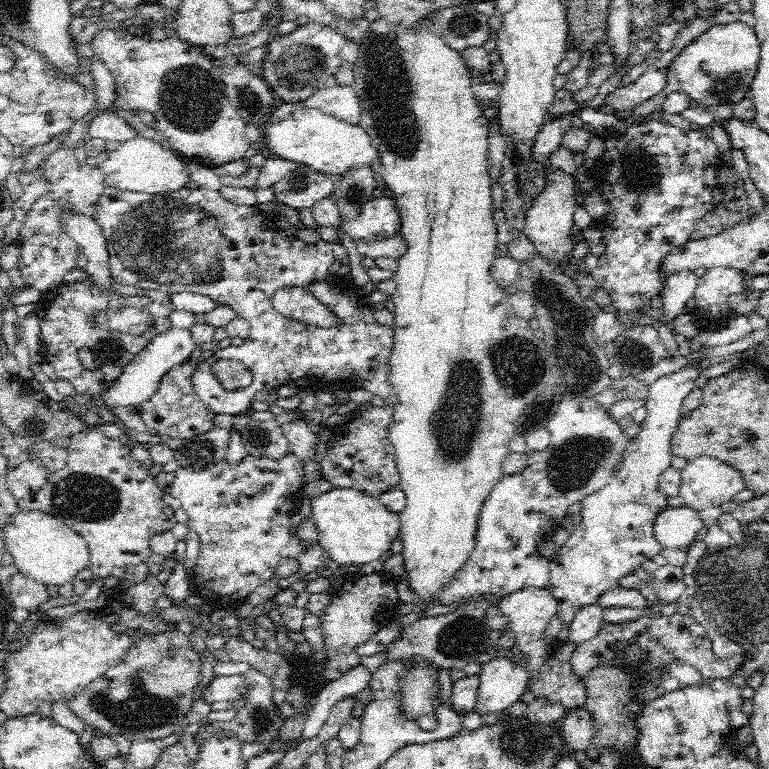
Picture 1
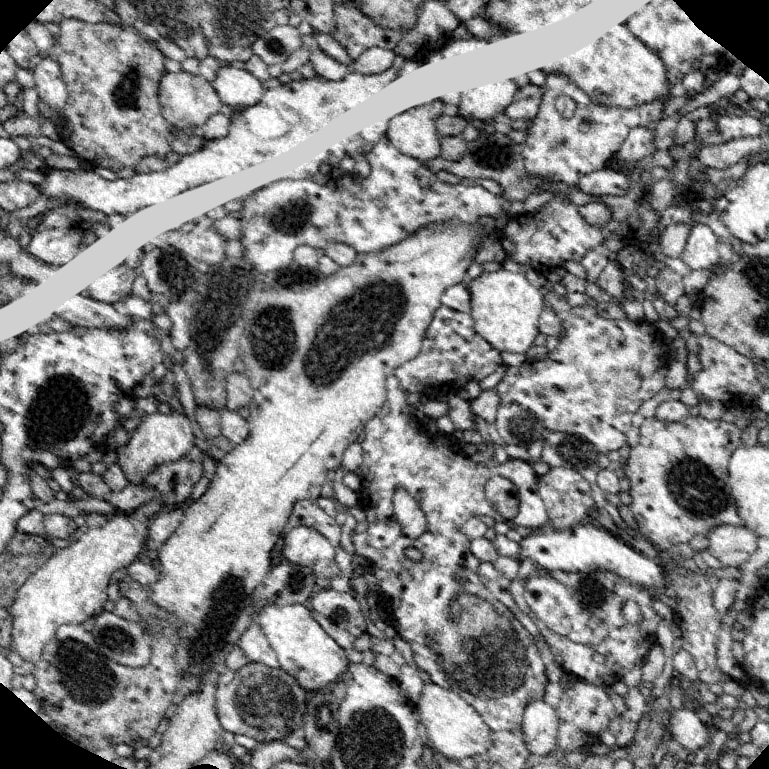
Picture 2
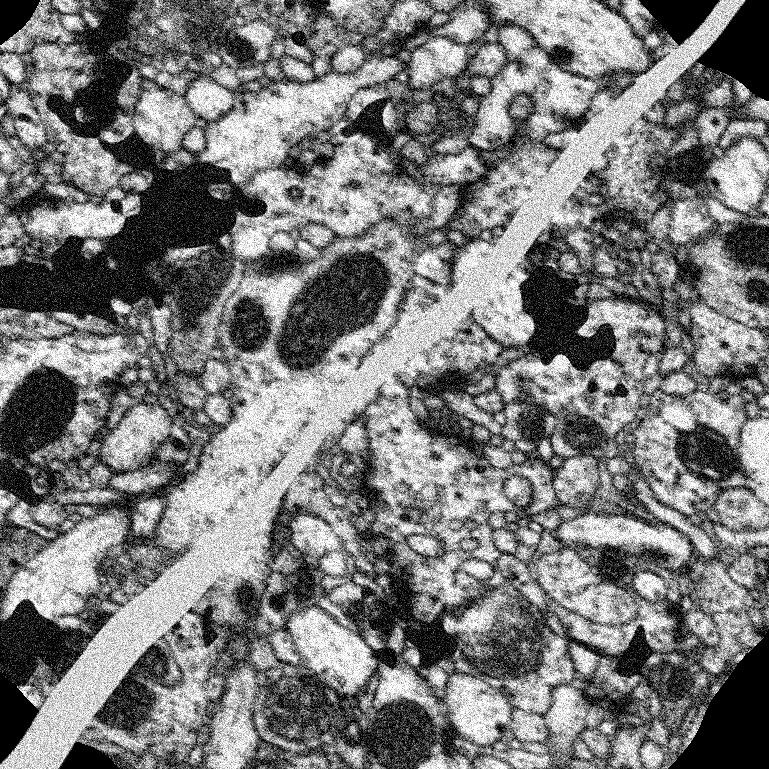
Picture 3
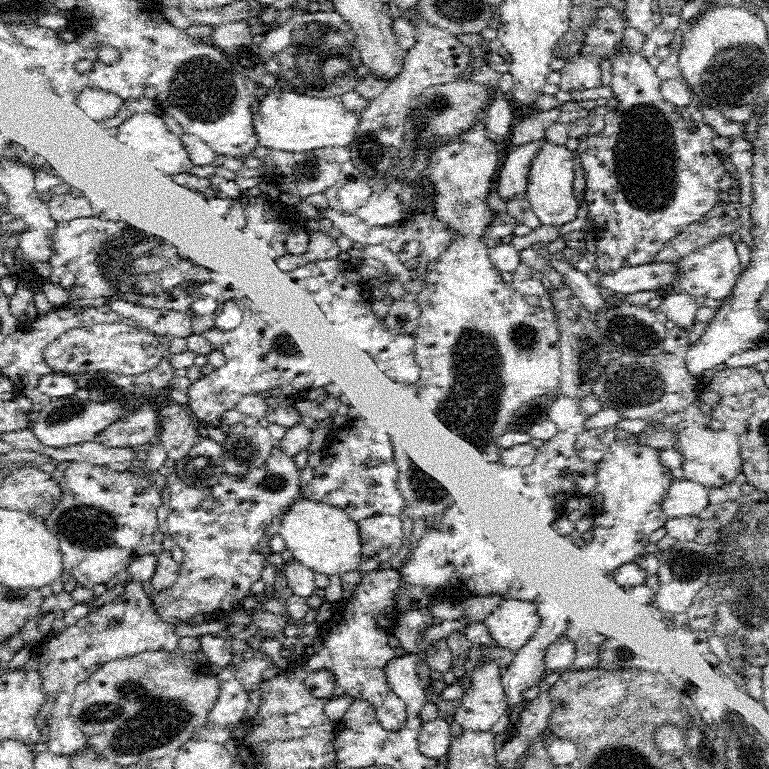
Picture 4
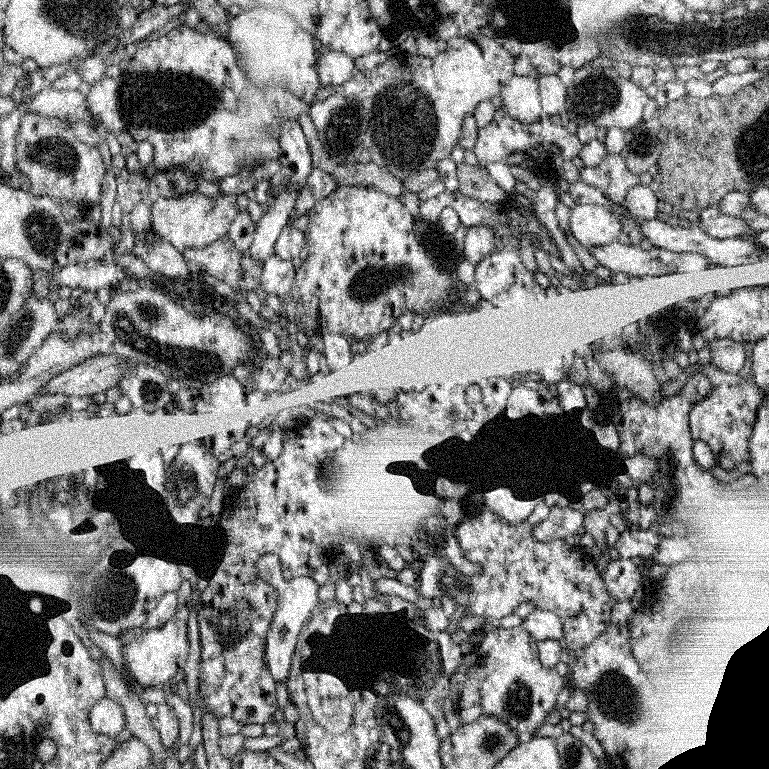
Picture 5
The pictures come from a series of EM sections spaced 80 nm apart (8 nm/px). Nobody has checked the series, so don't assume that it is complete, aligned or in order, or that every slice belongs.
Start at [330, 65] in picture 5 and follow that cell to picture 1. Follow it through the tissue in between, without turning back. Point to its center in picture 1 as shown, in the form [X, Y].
[677, 290]

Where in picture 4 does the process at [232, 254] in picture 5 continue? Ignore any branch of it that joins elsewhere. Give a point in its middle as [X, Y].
[514, 179]

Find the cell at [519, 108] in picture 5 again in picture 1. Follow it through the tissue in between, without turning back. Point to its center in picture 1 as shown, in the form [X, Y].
[676, 527]

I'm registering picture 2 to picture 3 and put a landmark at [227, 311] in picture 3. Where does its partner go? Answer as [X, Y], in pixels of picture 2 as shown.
[250, 324]

